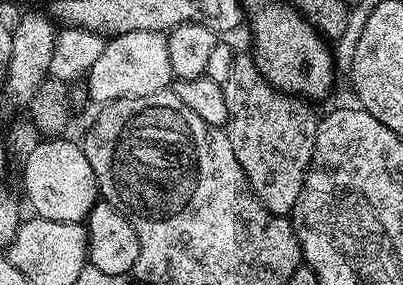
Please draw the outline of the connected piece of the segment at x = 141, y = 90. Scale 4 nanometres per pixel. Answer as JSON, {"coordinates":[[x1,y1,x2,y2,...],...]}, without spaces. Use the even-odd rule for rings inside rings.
{"coordinates":[[149,30,110,37,104,43,101,56,85,76,88,94,99,100,100,105,121,98,141,98,145,94,157,94,164,91,172,80,167,36]]}

